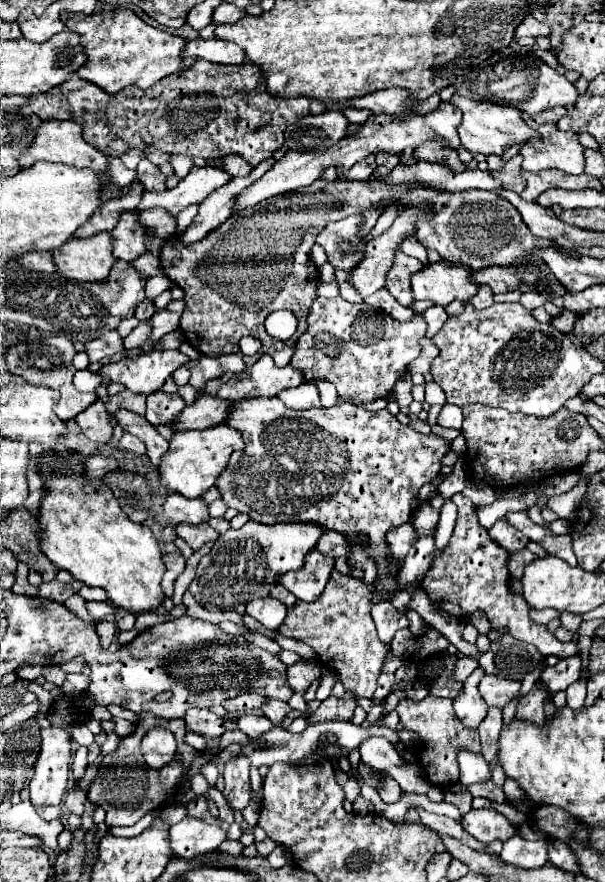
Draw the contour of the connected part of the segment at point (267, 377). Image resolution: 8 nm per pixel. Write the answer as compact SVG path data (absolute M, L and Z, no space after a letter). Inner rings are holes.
M262 355L240 377L236 373L220 375L206 383L206 395L236 401L244 397L276 397L282 389L298 387L304 381L302 373L286 367L276 367L270 355Z

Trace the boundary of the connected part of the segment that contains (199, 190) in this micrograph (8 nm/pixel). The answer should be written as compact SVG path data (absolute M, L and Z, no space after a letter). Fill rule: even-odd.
M192 167L188 177L182 179L174 189L166 189L162 193L144 191L136 209L146 211L146 207L162 207L176 217L188 205L202 203L214 189L228 181L230 175L226 171L214 167Z

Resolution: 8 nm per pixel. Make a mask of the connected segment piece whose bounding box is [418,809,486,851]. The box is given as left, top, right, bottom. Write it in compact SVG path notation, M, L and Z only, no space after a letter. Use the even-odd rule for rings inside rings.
M418 809L422 813L422 821L426 825L430 825L434 831L438 833L448 833L452 835L454 839L458 839L460 843L468 845L470 849L476 849L476 851L484 851L486 845L478 843L478 839L474 839L470 833L464 831L464 827L456 821L456 819L450 819L450 817L442 817L442 815L432 815L432 813L426 813L424 809Z

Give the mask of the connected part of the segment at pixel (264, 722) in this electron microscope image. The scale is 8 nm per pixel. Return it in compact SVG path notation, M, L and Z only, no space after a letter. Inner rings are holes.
M240 715L236 719L236 725L238 725L240 731L244 731L250 737L258 737L260 733L264 733L264 731L274 727L272 721L266 719L264 715Z

